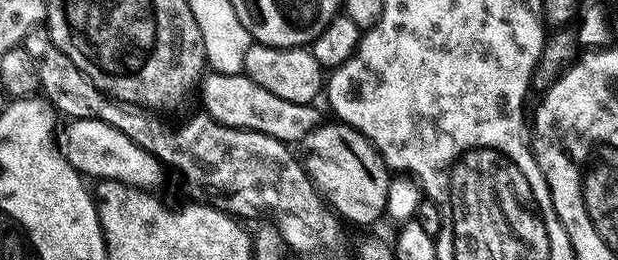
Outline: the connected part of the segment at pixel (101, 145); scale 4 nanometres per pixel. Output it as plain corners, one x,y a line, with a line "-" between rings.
76,117
66,122
67,126
62,126
61,132
58,134
57,142
63,155
73,169
78,173
82,173
84,178
98,179
99,181
120,181
126,185
136,185
139,189
151,189
162,179
165,174
164,166
159,164
153,155
149,155
149,151
145,151
141,147
137,147
137,143
133,143
129,139
129,135
121,135
121,131
117,131
117,127
109,127
109,123
101,123
97,119
85,119
84,117

